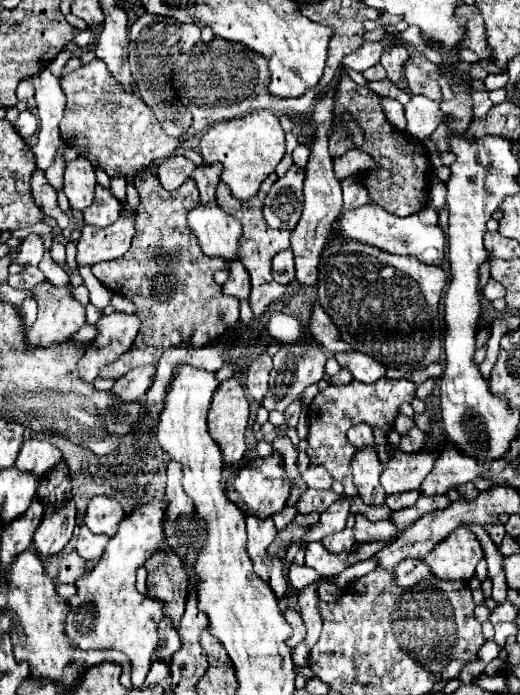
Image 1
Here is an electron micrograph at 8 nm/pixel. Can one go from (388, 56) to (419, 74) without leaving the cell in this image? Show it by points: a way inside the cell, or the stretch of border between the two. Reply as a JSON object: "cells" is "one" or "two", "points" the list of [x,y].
{"cells":"two","points":[[404,85],[405,63],[406,60],[410,59],[410,54],[412,52]]}

